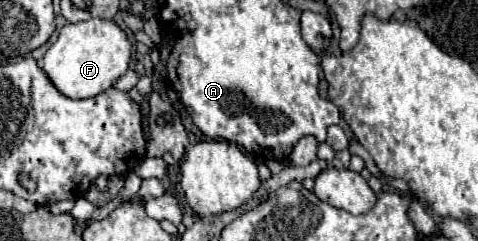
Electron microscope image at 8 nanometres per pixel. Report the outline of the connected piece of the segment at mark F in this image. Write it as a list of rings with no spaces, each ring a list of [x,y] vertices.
[[[90,18],[86,22],[66,24],[58,32],[58,40],[46,50],[42,58],[42,70],[50,82],[68,98],[92,98],[108,88],[126,72],[130,62],[130,48],[124,30],[120,30],[112,20]]]

